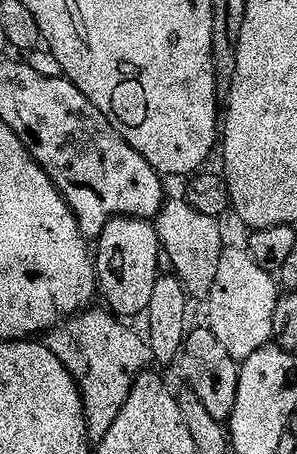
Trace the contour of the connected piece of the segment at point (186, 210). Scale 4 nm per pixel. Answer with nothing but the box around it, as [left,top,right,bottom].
[156,199,224,299]

